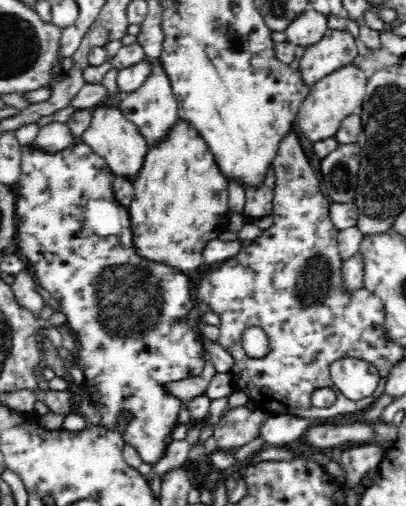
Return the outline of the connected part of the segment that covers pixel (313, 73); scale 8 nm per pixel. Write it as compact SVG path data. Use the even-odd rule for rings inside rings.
M327 29L321 41L306 48L305 55L297 59L294 68L299 69L303 83L311 90L324 77L352 64L357 57L355 39L349 31Z

